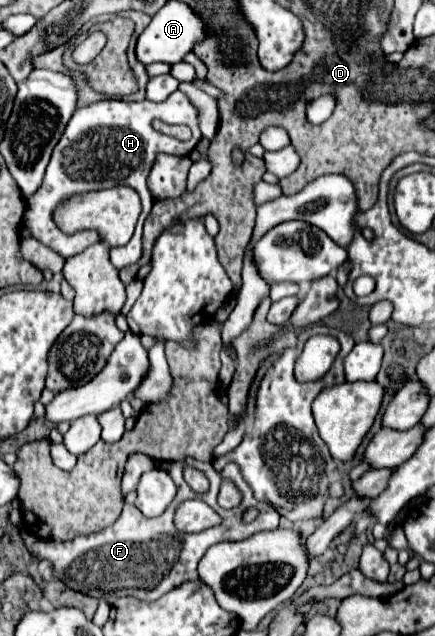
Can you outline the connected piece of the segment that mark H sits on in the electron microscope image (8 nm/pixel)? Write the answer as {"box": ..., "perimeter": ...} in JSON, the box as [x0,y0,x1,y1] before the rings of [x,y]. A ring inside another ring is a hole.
{"box":[22,90,202,270],"perimeter":[[[180,90],[172,92],[164,102],[100,100],[86,108],[78,108],[72,114],[60,142],[56,144],[52,152],[50,164],[46,168],[40,188],[36,190],[36,194],[26,198],[26,210],[24,210],[24,220],[22,220],[24,228],[30,232],[32,238],[36,238],[40,244],[48,246],[62,258],[76,256],[91,244],[99,242],[101,236],[96,230],[80,230],[74,234],[62,232],[52,218],[54,210],[74,194],[84,194],[84,192],[104,190],[104,188],[114,188],[114,186],[130,186],[140,194],[142,212],[140,212],[132,240],[126,246],[112,248],[110,258],[118,270],[138,262],[142,256],[142,224],[154,204],[146,186],[148,170],[152,168],[152,162],[156,154],[160,152],[174,154],[174,156],[188,156],[200,142],[200,136],[202,134],[198,130],[196,110]],[[153,120],[162,120],[166,124],[178,125],[182,128],[190,126],[192,138],[188,142],[180,142],[176,138],[164,136],[152,128]]]}

